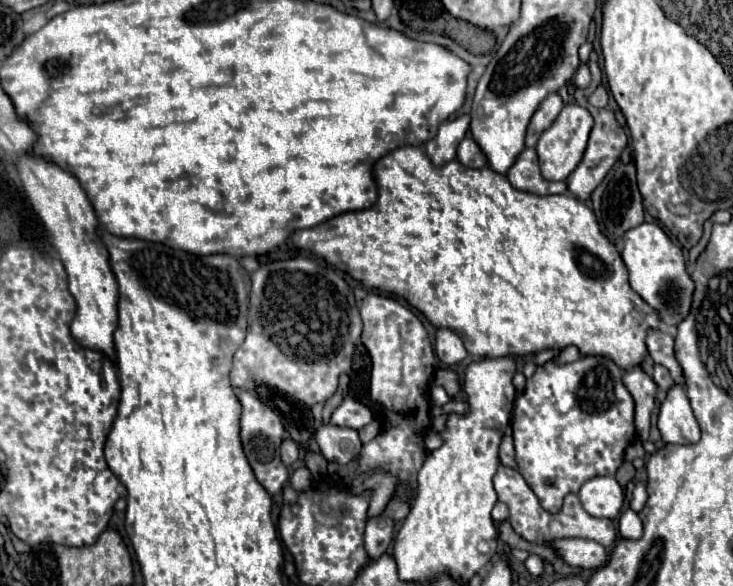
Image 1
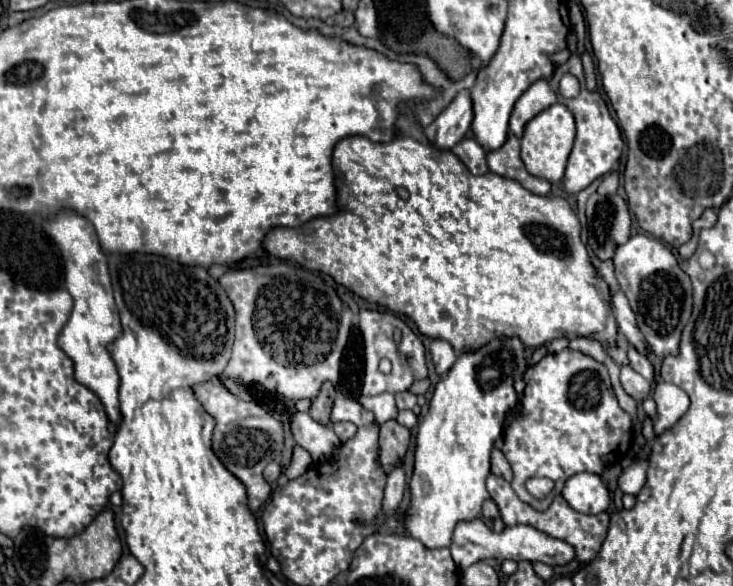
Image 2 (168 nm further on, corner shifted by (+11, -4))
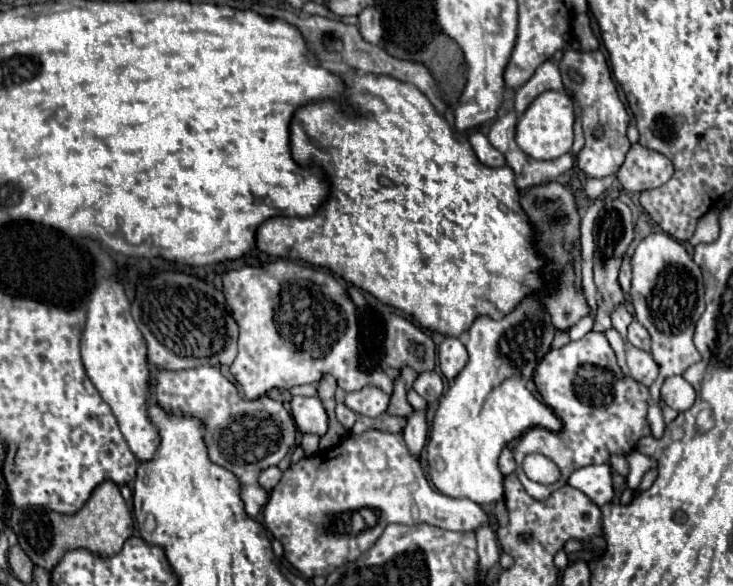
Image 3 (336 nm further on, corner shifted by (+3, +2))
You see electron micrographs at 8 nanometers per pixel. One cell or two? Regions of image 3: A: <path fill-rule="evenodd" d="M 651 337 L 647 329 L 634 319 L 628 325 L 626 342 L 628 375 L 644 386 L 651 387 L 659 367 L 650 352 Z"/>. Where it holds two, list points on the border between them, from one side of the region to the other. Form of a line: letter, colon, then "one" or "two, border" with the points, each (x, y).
A: two, border (627, 342), (638, 347), (649, 351)

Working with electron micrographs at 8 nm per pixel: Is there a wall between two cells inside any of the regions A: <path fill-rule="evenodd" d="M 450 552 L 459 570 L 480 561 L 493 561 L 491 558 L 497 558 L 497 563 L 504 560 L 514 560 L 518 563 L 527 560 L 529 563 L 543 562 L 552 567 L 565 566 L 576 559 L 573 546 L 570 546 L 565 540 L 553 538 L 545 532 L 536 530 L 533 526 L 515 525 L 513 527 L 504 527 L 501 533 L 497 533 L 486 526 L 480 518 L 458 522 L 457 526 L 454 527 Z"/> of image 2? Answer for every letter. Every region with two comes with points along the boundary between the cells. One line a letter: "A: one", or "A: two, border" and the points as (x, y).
A: one

